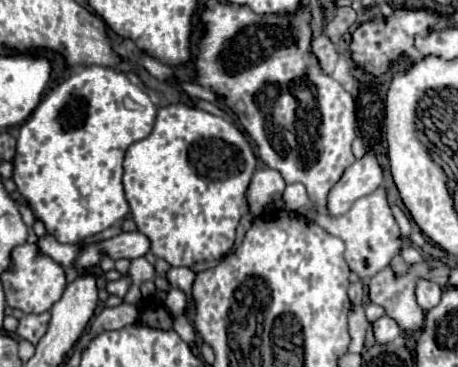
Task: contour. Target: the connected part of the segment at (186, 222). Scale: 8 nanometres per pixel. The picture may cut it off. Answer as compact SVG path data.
M177 103L161 107L147 139L127 149L123 187L137 229L151 241L151 253L165 259L171 267L193 267L199 263L217 263L231 251L239 219L249 213L247 187L257 169L257 157L245 135L227 119L207 111Z

